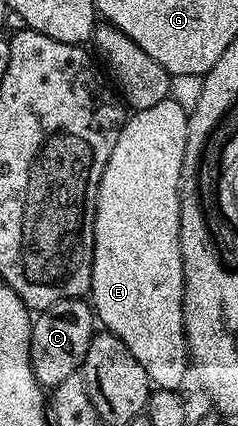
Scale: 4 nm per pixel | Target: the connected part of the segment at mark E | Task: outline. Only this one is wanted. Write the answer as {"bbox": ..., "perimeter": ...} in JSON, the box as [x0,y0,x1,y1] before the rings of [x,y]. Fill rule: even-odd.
{"bbox":[88,97,192,390],"perimeter":[[[167,97],[158,104],[143,110],[135,110],[123,121],[120,136],[116,136],[116,148],[112,148],[112,156],[108,156],[108,164],[102,173],[102,179],[98,185],[98,199],[96,200],[96,212],[94,213],[94,255],[92,256],[92,284],[88,295],[92,303],[93,313],[97,321],[102,322],[107,331],[115,334],[123,344],[140,360],[140,368],[150,377],[151,383],[159,390],[179,389],[178,385],[186,378],[186,369],[192,366],[192,355],[186,349],[186,333],[184,332],[184,264],[180,252],[180,172],[184,164],[184,144],[188,144],[188,111],[180,108],[176,100]]]}

